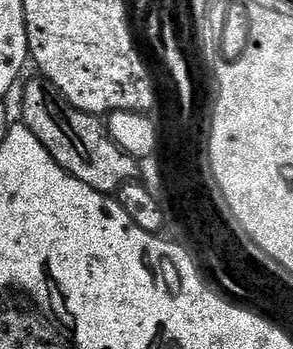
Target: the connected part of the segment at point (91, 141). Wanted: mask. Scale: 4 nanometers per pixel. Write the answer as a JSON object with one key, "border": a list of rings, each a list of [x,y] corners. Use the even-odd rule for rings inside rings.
{"border":[[[35,76],[24,86],[24,103],[20,110],[24,113],[23,125],[38,136],[43,142],[46,152],[54,156],[54,160],[70,176],[82,180],[82,184],[88,184],[98,192],[112,196],[120,187],[133,181],[137,177],[137,159],[131,158],[108,134],[107,125],[97,115],[87,114],[70,103],[65,102],[64,97],[57,92],[52,85],[44,81],[43,77]]]}

